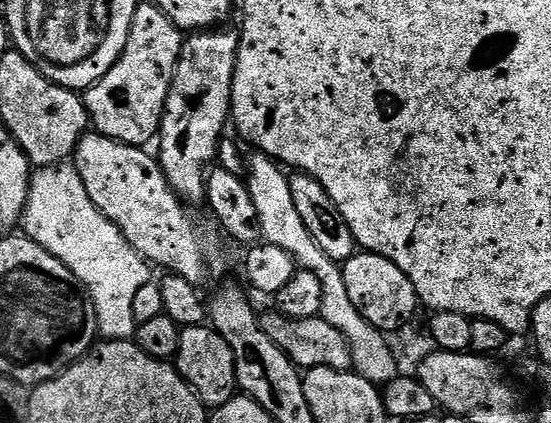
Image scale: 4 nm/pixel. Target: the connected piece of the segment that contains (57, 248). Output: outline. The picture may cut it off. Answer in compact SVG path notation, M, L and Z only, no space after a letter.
M73 162L53 163L47 167L37 168L31 174L28 197L20 220L20 231L26 238L36 241L36 245L48 249L52 257L59 259L72 272L92 308L93 322L94 319L98 322L98 331L102 334L103 340L133 340L136 324L132 317L132 297L136 295L136 289L140 289L140 285L151 282L151 264L142 258L139 251L132 249L129 241L122 236L122 230L112 221L108 221L108 217L104 217L104 213L100 213L96 205L92 205L88 189L84 189L80 173Z

